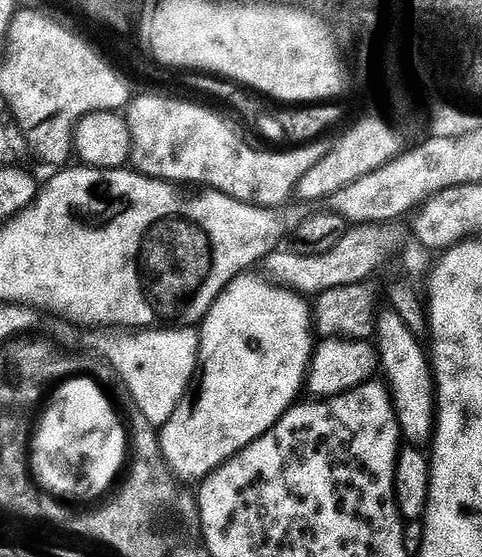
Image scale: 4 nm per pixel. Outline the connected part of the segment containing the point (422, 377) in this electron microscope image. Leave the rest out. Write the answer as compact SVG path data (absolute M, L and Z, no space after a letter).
M395 314L381 315L377 319L374 343L380 354L379 371L382 376L384 372L383 379L392 394L403 443L419 449L431 445L436 431L436 378L432 374L429 353Z

